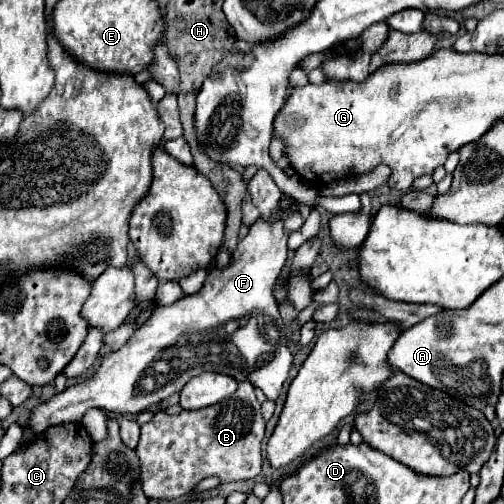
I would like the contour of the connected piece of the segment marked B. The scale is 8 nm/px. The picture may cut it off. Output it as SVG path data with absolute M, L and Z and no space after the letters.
M241 381L241 383L239 383L239 389L237 389L229 399L223 399L223 401L219 401L219 403L207 407L207 409L181 411L181 413L177 413L177 415L169 415L169 413L165 413L165 411L157 411L155 417L153 417L153 421L141 425L139 445L137 445L137 449L135 449L135 451L137 451L137 457L139 457L139 461L141 461L143 491L145 491L145 495L147 495L149 499L175 499L175 497L183 497L183 495L191 493L191 491L199 485L201 479L211 477L211 475L221 477L223 483L229 483L229 481L241 481L241 479L253 479L253 477L259 475L259 471L261 471L261 467L263 467L263 455L261 455L261 443L263 443L263 437L265 437L265 421L263 421L263 417L261 417L261 403L257 401L257 397L255 397L255 387L251 387L249 381Z

